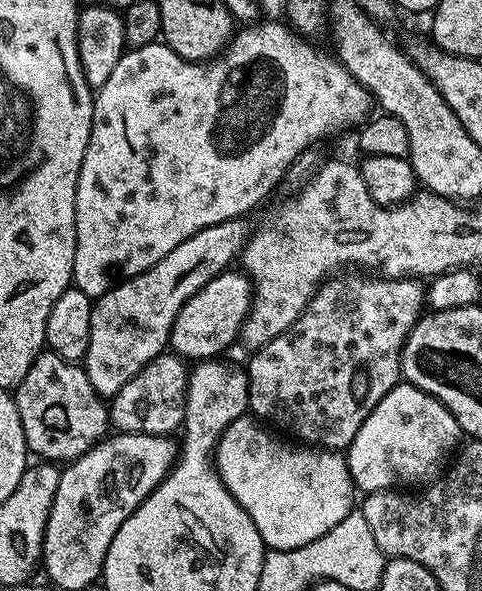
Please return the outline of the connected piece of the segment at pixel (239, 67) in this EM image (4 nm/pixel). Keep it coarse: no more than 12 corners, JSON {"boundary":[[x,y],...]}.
{"boundary":[[290,24],[95,93],[74,288],[246,218],[373,98]]}

